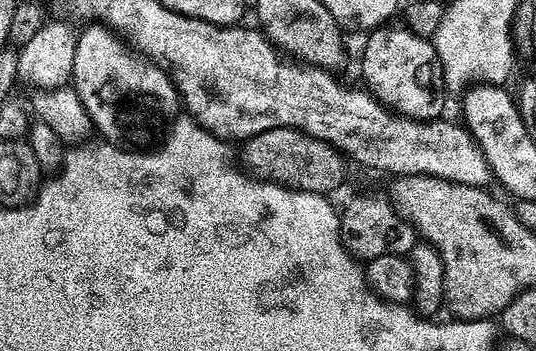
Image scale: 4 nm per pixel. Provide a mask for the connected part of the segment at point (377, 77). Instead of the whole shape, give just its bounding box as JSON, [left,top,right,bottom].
[360,25,444,121]

